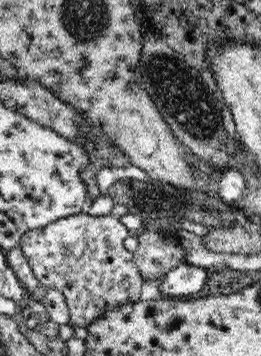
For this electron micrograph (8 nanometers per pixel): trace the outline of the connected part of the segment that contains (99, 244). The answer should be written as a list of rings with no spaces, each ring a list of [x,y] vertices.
[[[81,212],[25,233],[18,244],[27,255],[29,266],[32,266],[40,285],[47,289],[55,288],[65,297],[71,324],[87,328],[103,318],[107,312],[121,310],[125,305],[139,302],[143,278],[134,262],[133,252],[123,247],[123,240],[133,234],[135,233],[128,230],[117,216],[108,214],[97,217]]]

